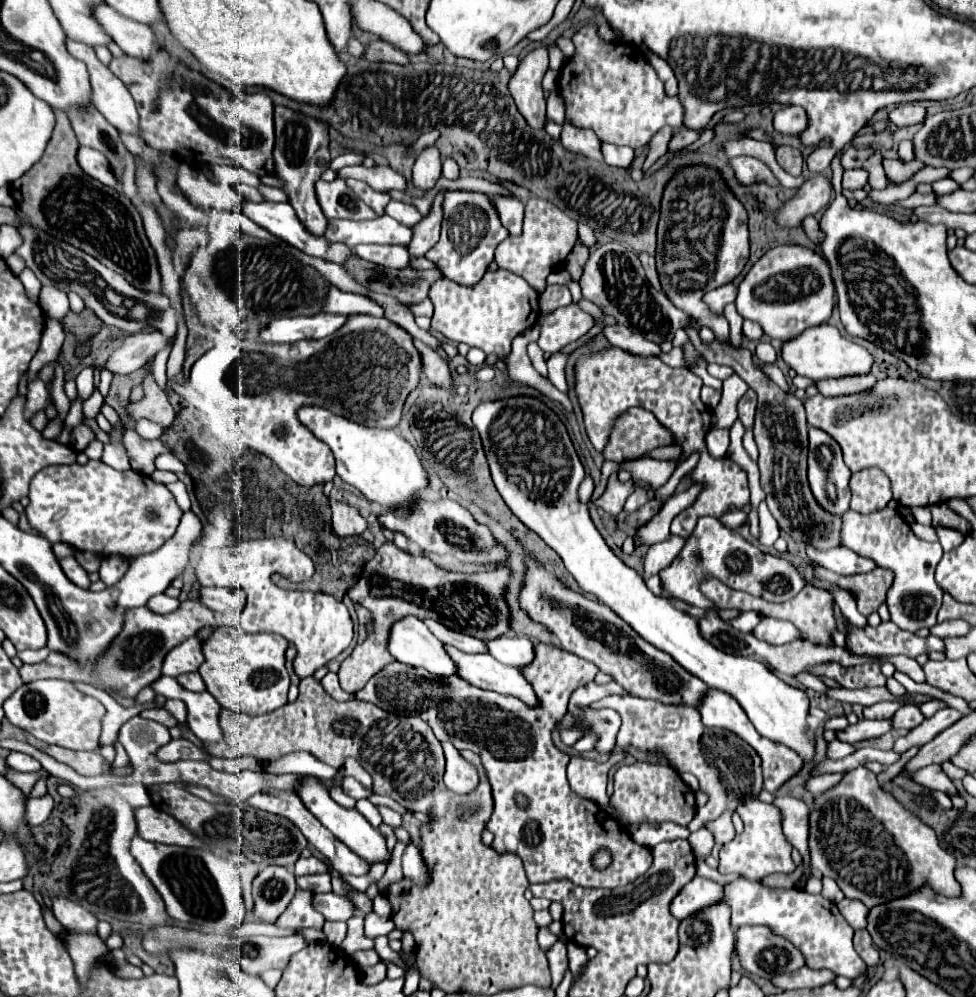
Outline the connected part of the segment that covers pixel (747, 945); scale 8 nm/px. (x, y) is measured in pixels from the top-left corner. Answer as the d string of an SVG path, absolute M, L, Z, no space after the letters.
M743 926L743 928L739 928L735 950L737 950L737 954L741 958L741 966L747 974L769 978L769 980L777 974L795 972L795 970L805 966L805 956L801 954L801 950L793 942L789 942L787 938L773 934L773 930L769 926Z

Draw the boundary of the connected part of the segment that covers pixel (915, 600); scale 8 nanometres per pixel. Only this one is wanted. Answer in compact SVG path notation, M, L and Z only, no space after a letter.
M881 508L871 514L845 512L843 514L843 546L851 548L859 556L873 558L876 564L893 570L895 582L887 592L887 606L891 620L903 628L913 630L913 624L921 624L921 620L937 620L937 612L941 608L943 590L935 582L935 566L943 556L939 542L925 542L917 538L903 516L893 508Z

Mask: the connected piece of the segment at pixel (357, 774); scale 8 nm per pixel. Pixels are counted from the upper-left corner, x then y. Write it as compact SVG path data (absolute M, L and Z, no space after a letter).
M347 758L345 764L341 766L341 774L343 776L353 776L355 780L359 780L363 784L363 788L373 790L373 780L369 776L369 772L355 760L355 758Z

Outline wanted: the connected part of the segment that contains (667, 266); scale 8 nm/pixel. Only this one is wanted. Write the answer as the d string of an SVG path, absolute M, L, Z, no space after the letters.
M705 164L685 166L665 184L657 224L657 272L663 292L679 310L699 318L699 324L713 328L719 340L729 336L729 324L723 316L709 312L701 296L731 282L743 270L749 258L747 220L745 206L725 184L717 168Z

